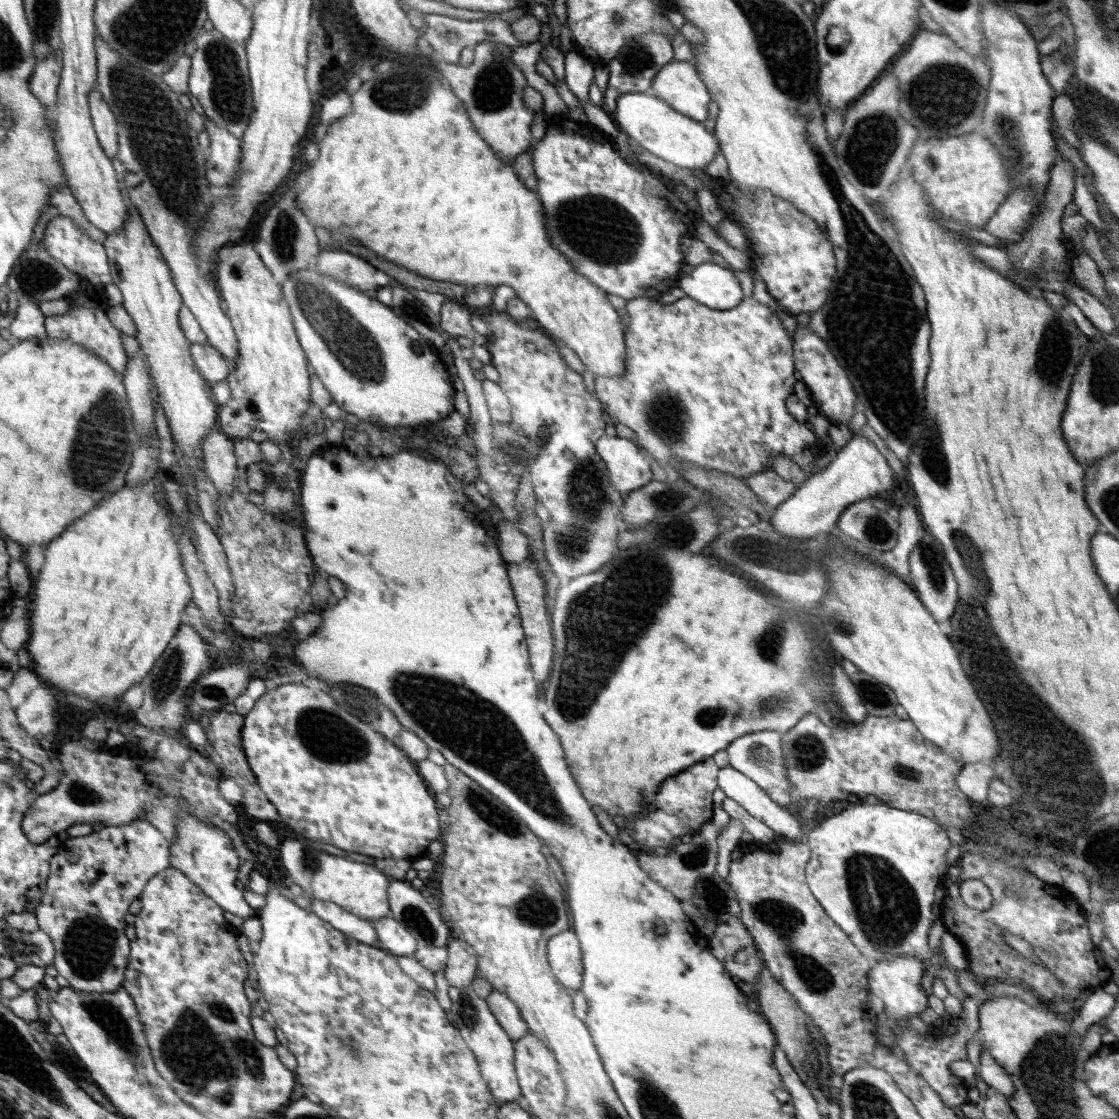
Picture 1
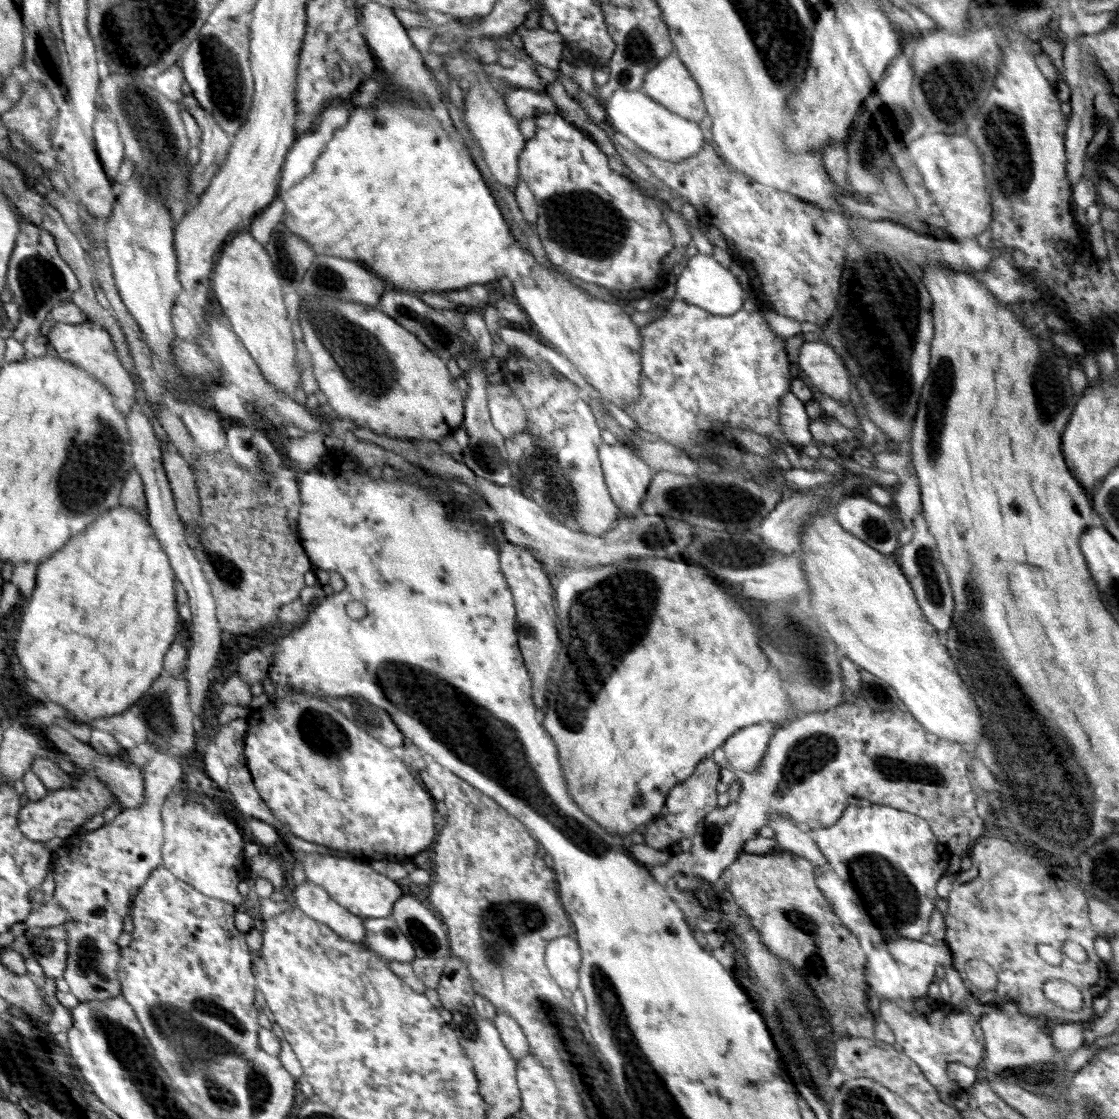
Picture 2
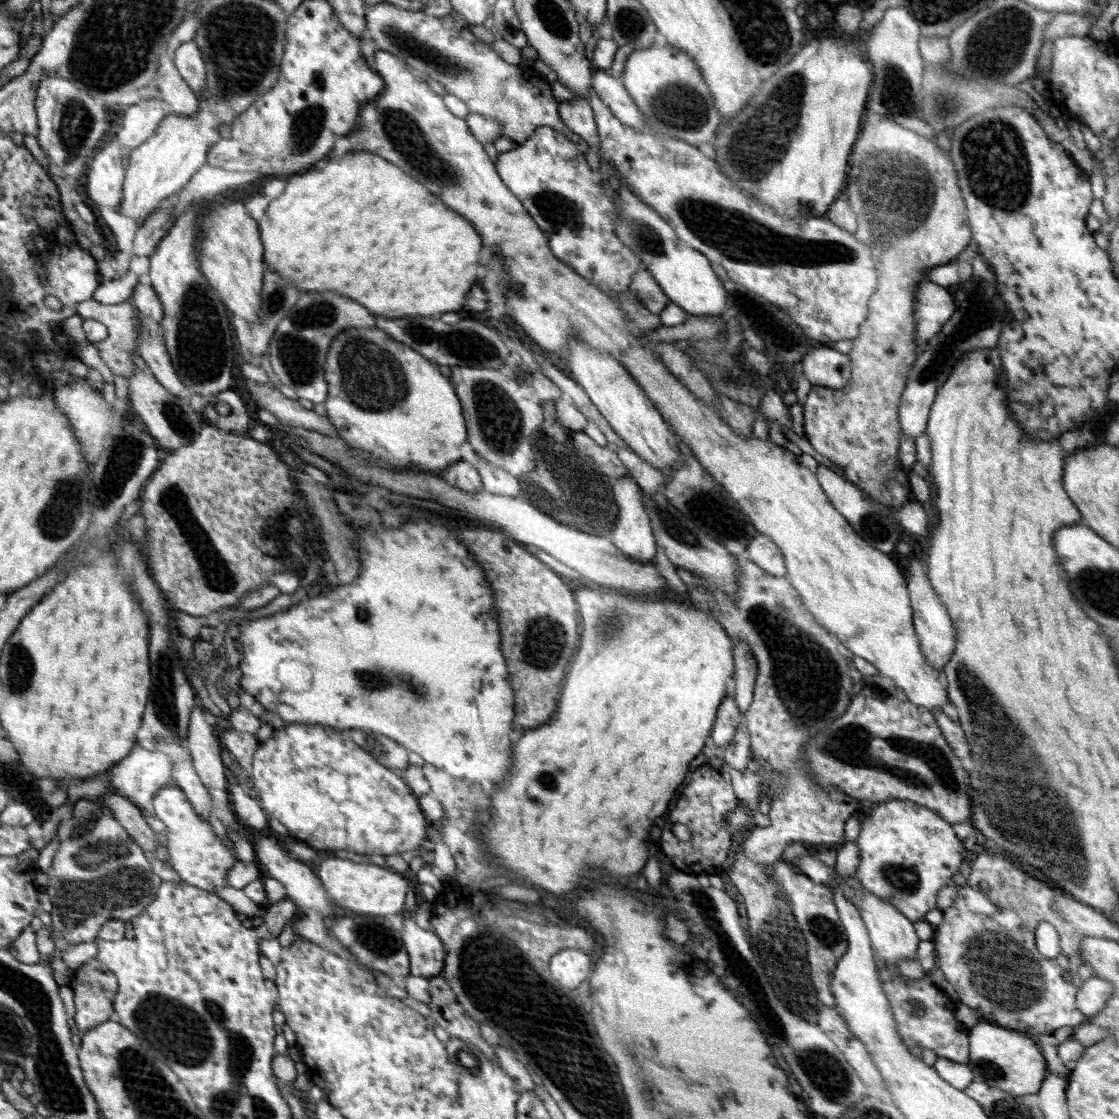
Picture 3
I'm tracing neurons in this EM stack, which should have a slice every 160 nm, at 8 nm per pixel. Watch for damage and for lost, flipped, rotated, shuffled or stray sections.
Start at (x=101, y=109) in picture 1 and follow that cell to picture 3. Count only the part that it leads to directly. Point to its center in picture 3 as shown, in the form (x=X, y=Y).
(x=105, y=186)

